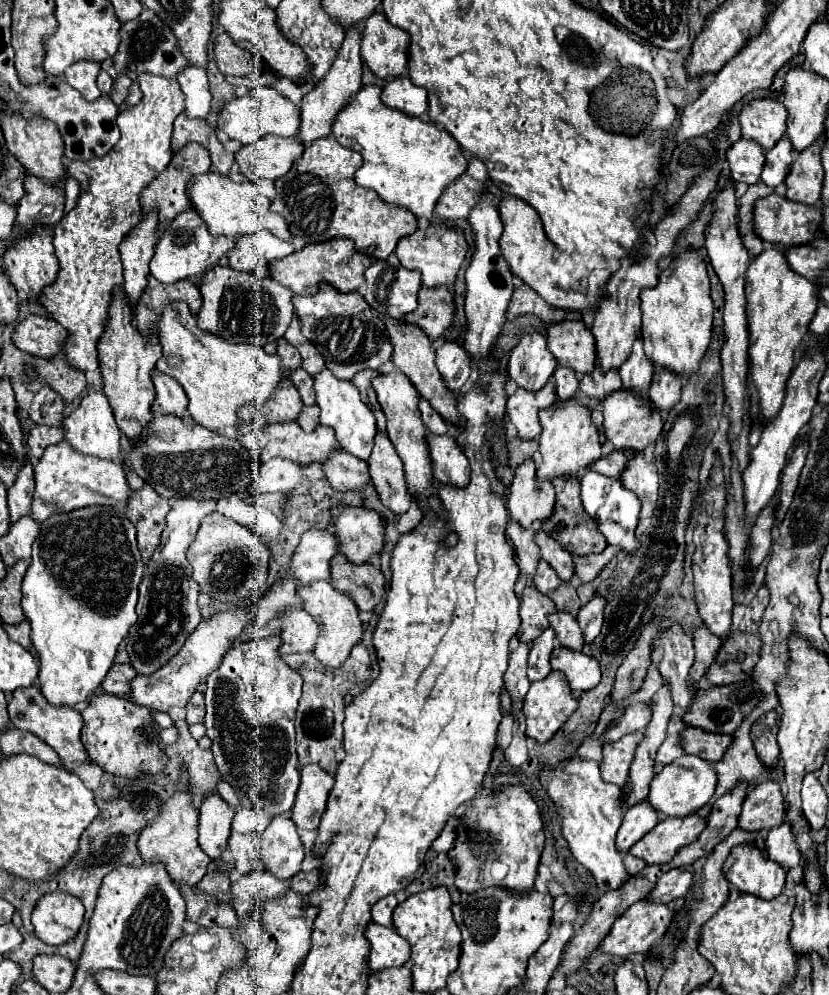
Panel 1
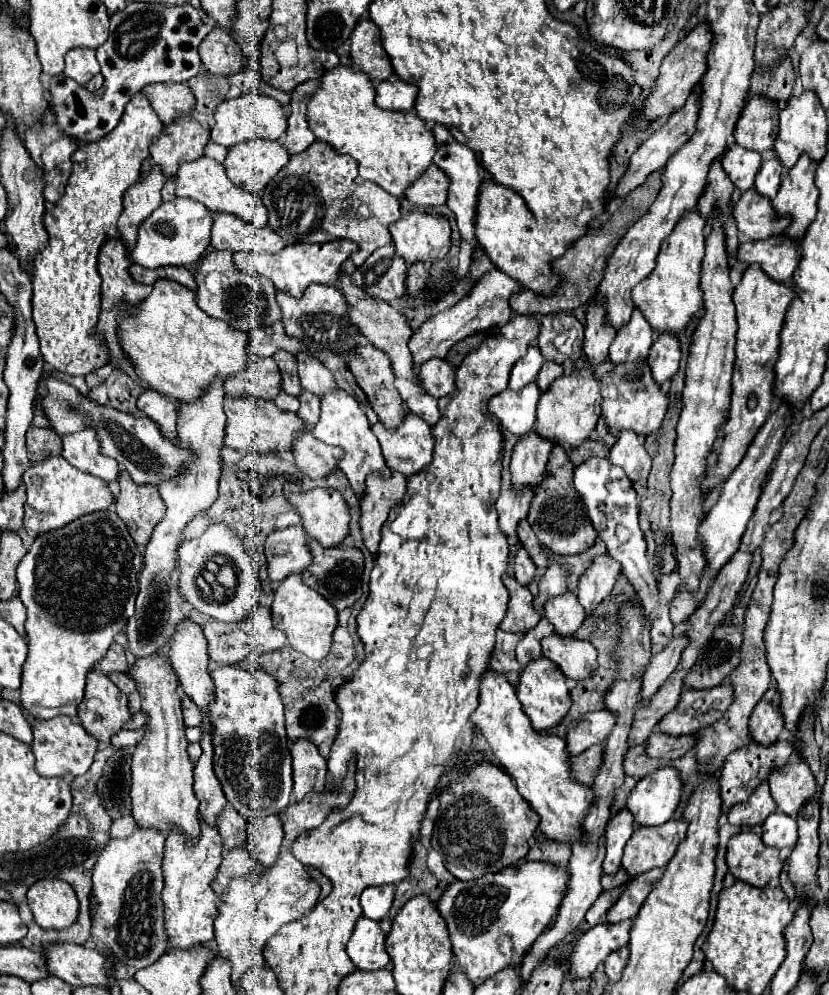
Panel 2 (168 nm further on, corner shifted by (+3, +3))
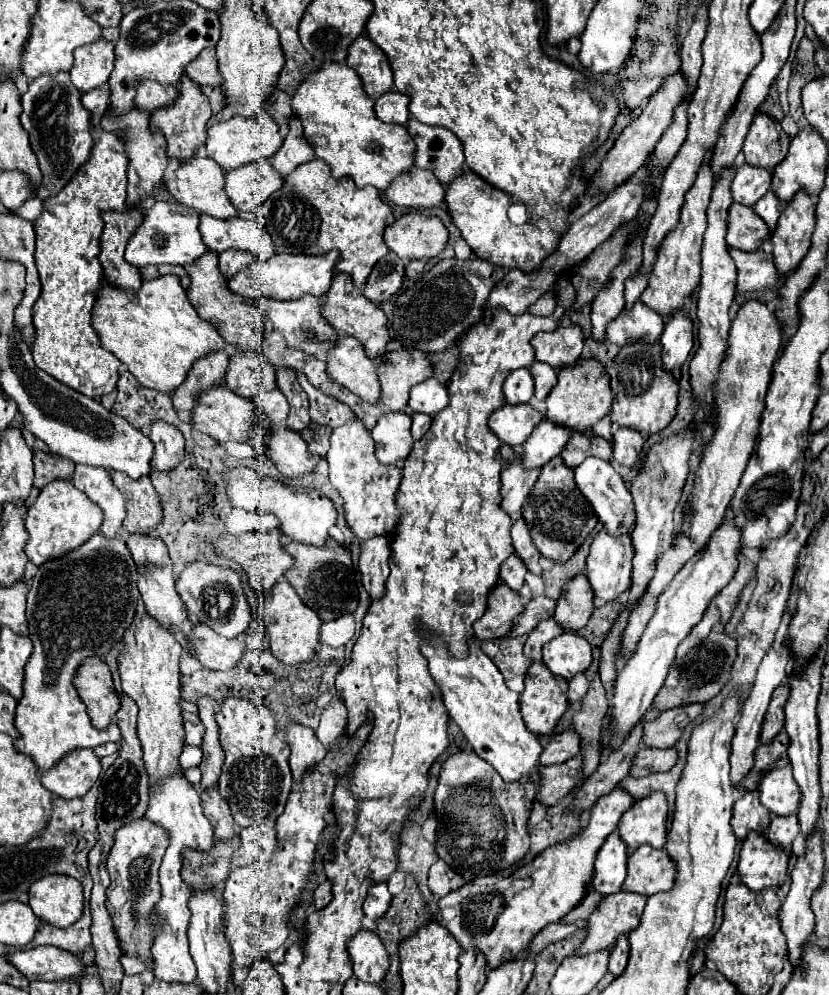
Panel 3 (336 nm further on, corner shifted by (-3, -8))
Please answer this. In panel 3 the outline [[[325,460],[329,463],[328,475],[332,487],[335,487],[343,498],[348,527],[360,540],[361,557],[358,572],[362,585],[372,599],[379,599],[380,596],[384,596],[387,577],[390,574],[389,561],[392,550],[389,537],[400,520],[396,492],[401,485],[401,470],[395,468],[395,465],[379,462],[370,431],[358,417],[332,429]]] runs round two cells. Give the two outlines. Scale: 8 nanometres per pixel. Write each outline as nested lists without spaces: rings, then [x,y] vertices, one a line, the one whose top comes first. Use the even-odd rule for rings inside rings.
[[[358,417],[332,429],[330,447],[325,456],[329,463],[328,475],[332,487],[343,498],[344,514],[348,527],[360,542],[383,535],[390,537],[400,520],[396,505],[396,492],[401,485],[401,470],[385,465],[376,456],[370,431]]]
[[[380,535],[360,544],[358,572],[362,585],[372,599],[379,599],[380,596],[384,596],[387,577],[390,574],[390,539]]]

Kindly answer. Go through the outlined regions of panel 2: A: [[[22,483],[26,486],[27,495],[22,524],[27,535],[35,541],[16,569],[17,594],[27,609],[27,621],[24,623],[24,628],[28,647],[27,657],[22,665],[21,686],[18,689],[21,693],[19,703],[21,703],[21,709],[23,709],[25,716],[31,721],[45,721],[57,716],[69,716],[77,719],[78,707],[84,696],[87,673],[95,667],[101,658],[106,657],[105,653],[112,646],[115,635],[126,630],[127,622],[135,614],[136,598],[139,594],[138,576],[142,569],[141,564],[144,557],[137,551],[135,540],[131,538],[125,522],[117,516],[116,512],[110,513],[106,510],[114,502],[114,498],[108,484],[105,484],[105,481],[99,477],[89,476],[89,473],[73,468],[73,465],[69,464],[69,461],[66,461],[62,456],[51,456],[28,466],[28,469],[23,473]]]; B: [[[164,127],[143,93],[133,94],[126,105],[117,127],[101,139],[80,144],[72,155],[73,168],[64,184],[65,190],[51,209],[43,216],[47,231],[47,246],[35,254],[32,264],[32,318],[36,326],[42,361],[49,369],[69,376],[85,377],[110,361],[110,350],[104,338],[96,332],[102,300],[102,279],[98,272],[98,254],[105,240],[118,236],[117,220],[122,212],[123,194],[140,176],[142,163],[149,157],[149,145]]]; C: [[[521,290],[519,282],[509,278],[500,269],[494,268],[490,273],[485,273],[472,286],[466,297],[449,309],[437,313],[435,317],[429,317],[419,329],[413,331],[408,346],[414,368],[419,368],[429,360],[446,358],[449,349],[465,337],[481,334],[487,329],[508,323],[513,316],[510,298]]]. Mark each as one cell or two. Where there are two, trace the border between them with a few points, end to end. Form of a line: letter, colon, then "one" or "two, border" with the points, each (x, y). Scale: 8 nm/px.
A: two, border (105, 510), (90, 512), (61, 528), (43, 532), (34, 538)
B: one
C: one

